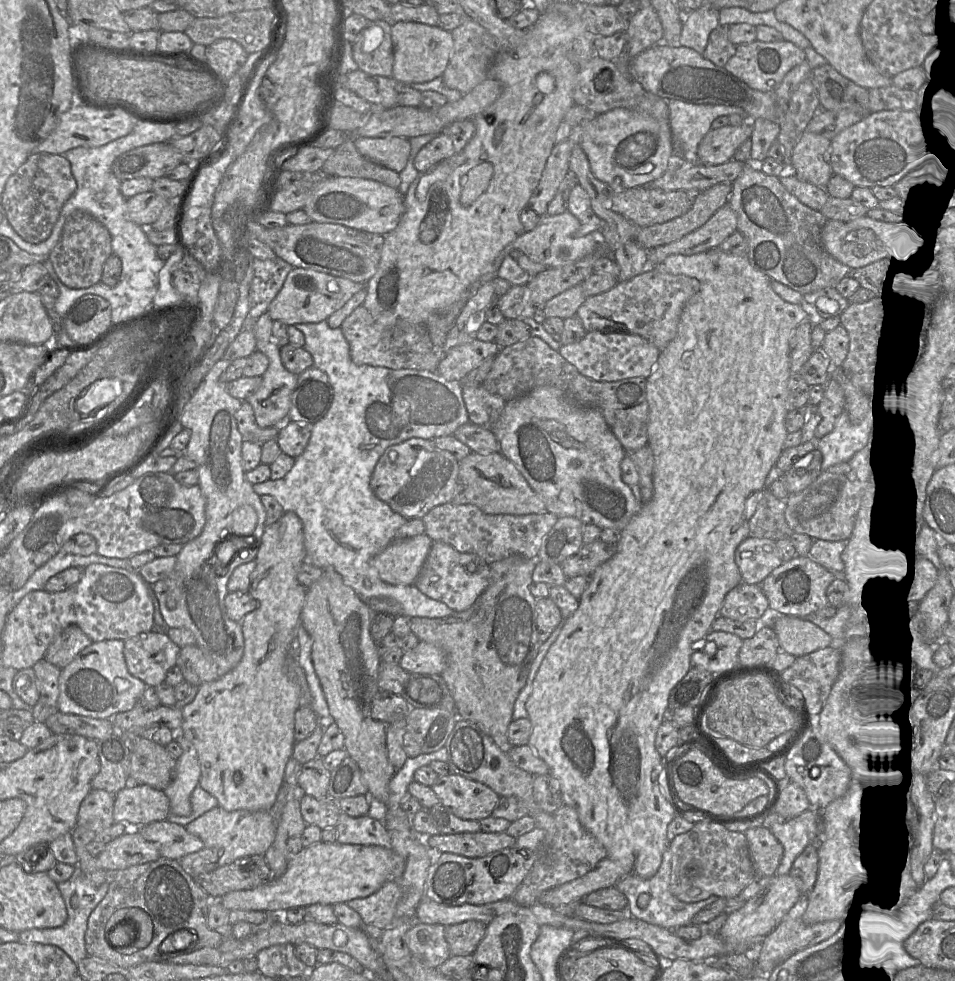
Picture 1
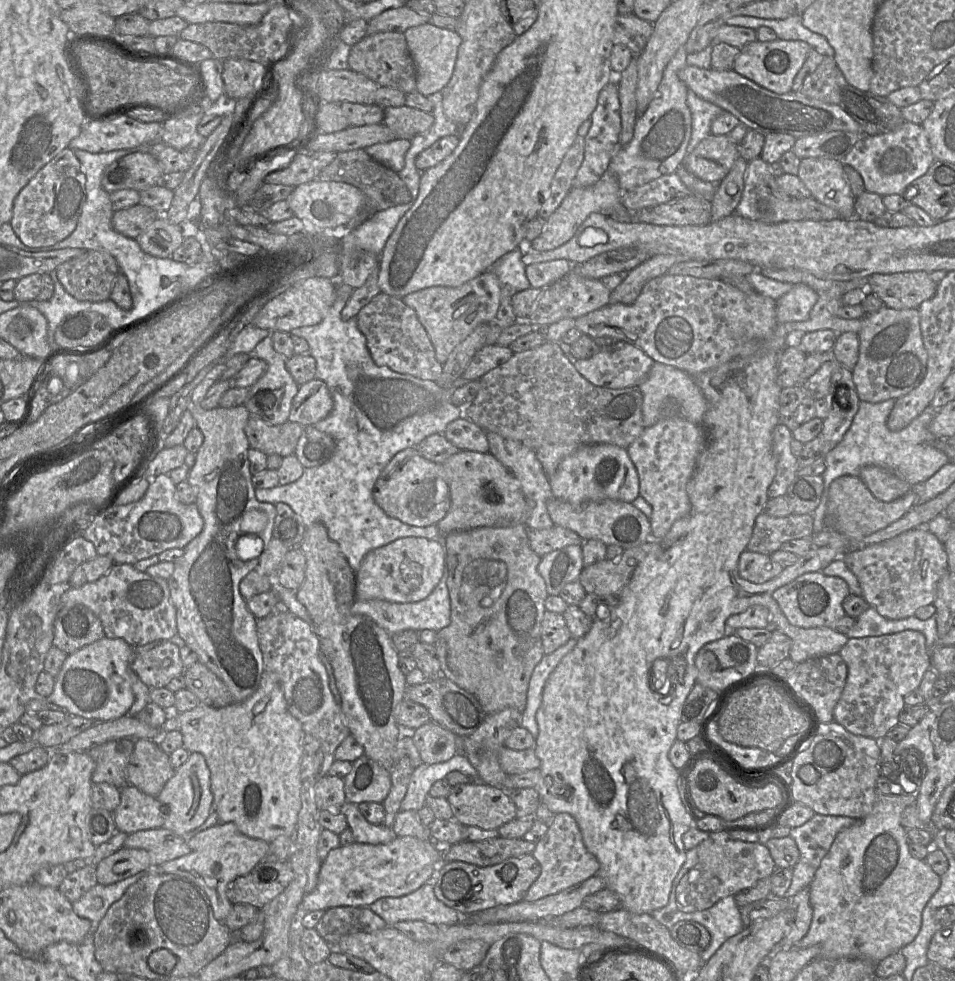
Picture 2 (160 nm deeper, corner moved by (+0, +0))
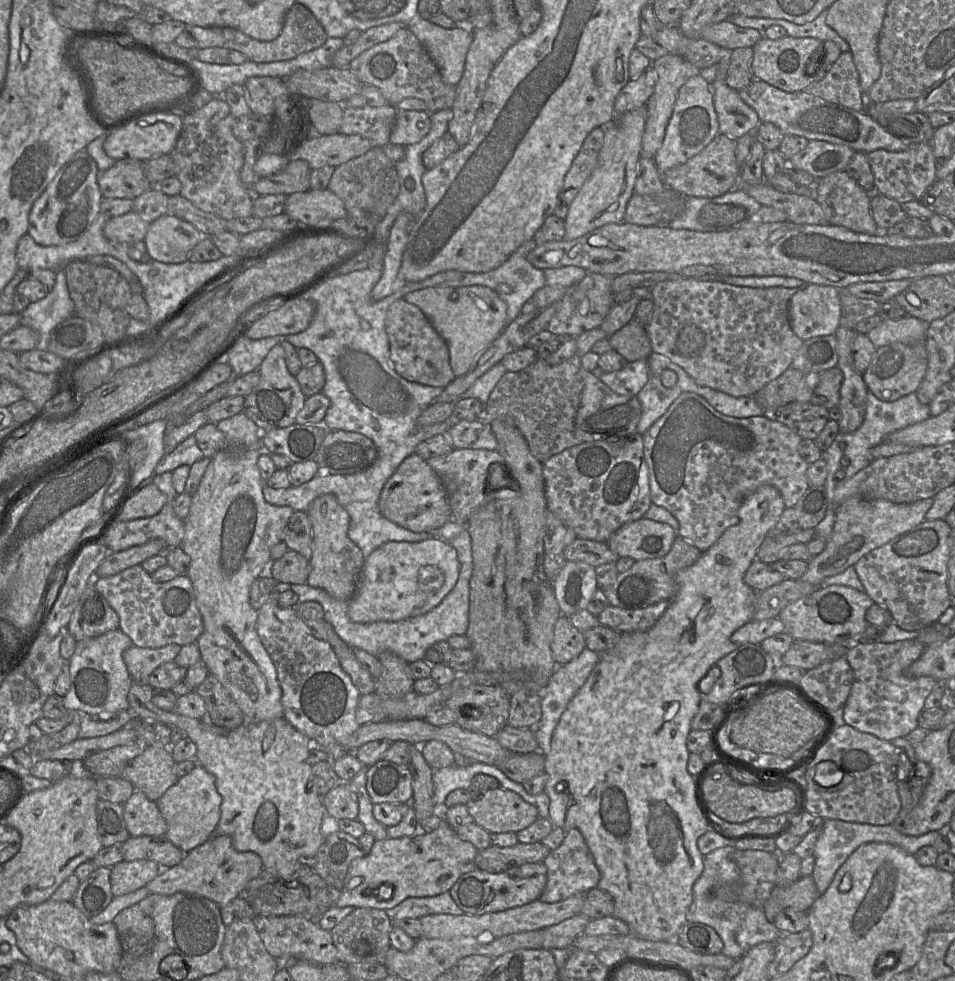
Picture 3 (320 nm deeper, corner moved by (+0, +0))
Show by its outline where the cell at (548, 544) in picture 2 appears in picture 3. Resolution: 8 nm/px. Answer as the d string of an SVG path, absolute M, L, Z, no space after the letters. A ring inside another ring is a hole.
M576 538L565 550L567 561L580 561L596 568L606 563L616 563L619 555L607 543Z

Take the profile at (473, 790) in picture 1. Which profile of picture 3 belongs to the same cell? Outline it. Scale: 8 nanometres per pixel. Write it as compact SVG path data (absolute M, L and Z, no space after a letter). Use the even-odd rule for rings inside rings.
M505 789L473 792L465 804L474 823L489 833L517 833L539 818L535 806Z

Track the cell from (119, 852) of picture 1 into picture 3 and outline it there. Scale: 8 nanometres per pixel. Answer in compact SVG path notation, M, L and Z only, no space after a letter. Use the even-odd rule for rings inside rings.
M122 860L110 868L111 890L114 896L134 892L153 880L161 867L152 860Z

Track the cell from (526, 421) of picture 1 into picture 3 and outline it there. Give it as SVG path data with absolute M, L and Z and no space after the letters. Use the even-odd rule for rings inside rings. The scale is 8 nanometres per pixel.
M644 516L620 527L606 543L620 557L638 561L665 556L677 536L677 531L667 523Z

